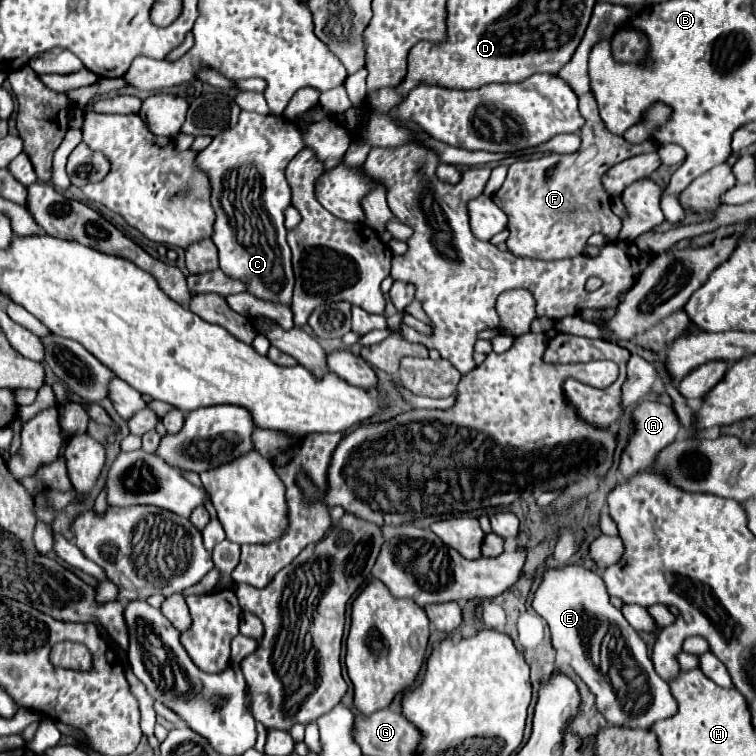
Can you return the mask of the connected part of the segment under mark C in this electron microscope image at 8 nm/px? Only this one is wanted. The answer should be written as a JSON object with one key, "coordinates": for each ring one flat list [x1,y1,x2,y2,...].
{"coordinates":[[339,86,321,96,333,96,333,102,325,102,325,106,333,106,333,110,307,130,299,130,299,126,285,116,241,112,235,128,215,136,213,142,195,156,199,170,203,170,211,182,211,206,217,214,211,238,219,250,223,272,231,278,243,280,247,292,269,302,291,304,295,286,291,250,285,240,285,210,291,206,291,186,285,178,287,164,299,154,299,150,311,148,323,166,333,170,343,162,353,140,351,132,333,118,337,112,349,108,345,88]]}

